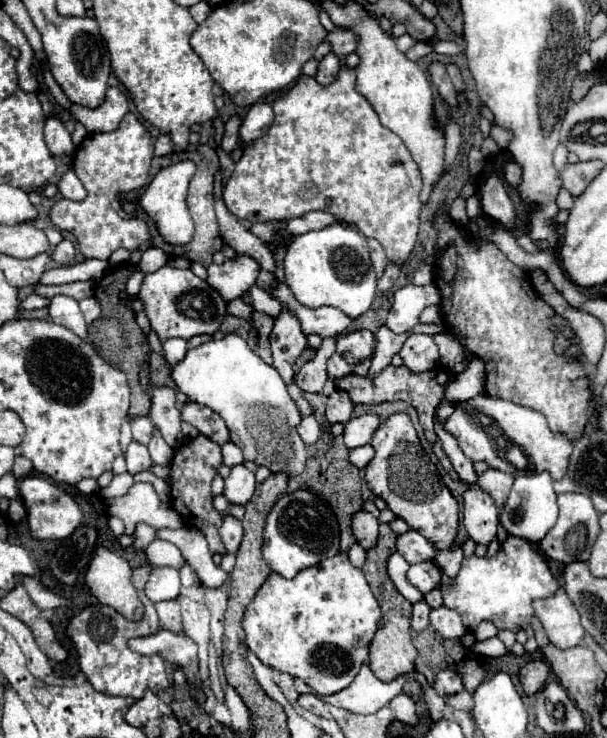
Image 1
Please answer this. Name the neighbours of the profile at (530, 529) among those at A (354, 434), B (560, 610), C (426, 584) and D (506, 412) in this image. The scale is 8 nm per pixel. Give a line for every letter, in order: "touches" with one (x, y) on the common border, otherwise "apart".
A: apart
B: apart
C: apart
D: touches (540, 472)

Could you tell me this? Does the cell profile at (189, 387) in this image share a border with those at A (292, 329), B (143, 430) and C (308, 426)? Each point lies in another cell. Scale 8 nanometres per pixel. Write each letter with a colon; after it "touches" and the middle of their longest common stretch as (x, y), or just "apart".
A: touches (279, 373)
B: apart
C: touches (299, 435)

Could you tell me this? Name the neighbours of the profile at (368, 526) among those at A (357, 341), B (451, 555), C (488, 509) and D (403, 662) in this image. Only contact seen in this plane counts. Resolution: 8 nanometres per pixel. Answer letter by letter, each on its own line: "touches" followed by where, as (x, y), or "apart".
A: apart
B: apart
C: apart
D: touches (376, 538)

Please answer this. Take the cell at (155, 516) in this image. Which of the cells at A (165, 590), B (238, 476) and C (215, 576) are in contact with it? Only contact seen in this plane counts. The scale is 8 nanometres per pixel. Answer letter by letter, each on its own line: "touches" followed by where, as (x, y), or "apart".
A: apart
B: apart
C: touches (171, 528)

